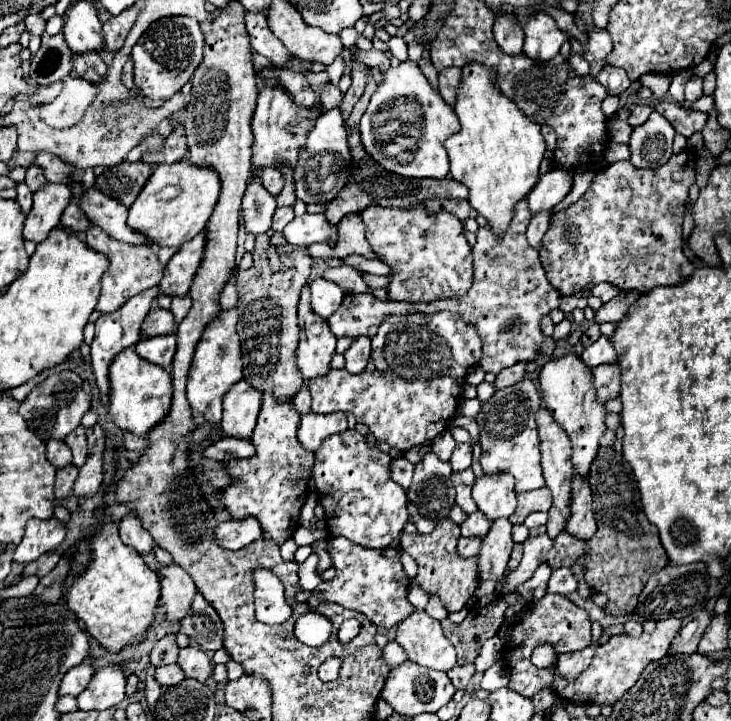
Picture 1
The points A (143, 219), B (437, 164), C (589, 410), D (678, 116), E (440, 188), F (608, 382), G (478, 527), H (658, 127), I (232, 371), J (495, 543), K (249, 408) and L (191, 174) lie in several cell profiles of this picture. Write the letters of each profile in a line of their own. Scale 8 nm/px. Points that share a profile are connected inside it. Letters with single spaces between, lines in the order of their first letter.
A L
B
C
D
E
F
G
H
I
J
K

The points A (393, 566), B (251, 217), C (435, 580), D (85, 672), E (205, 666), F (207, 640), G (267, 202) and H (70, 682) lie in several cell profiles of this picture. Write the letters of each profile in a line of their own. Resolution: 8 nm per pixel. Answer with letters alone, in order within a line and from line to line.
A
B G
C
D H
E
F

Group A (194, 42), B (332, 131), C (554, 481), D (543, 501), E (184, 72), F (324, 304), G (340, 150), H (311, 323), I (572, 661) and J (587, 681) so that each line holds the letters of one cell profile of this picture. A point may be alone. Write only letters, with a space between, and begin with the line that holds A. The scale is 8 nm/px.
A E
B G
C
D
F
H
I
J

